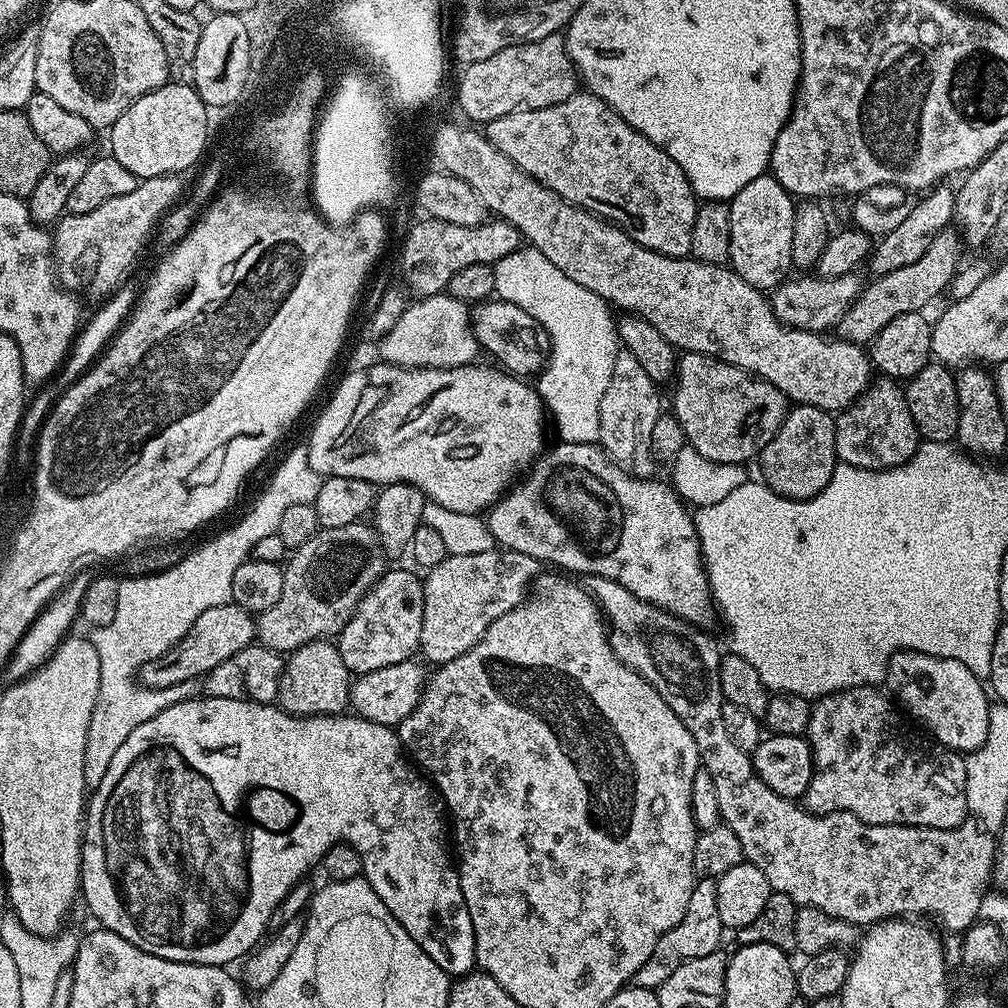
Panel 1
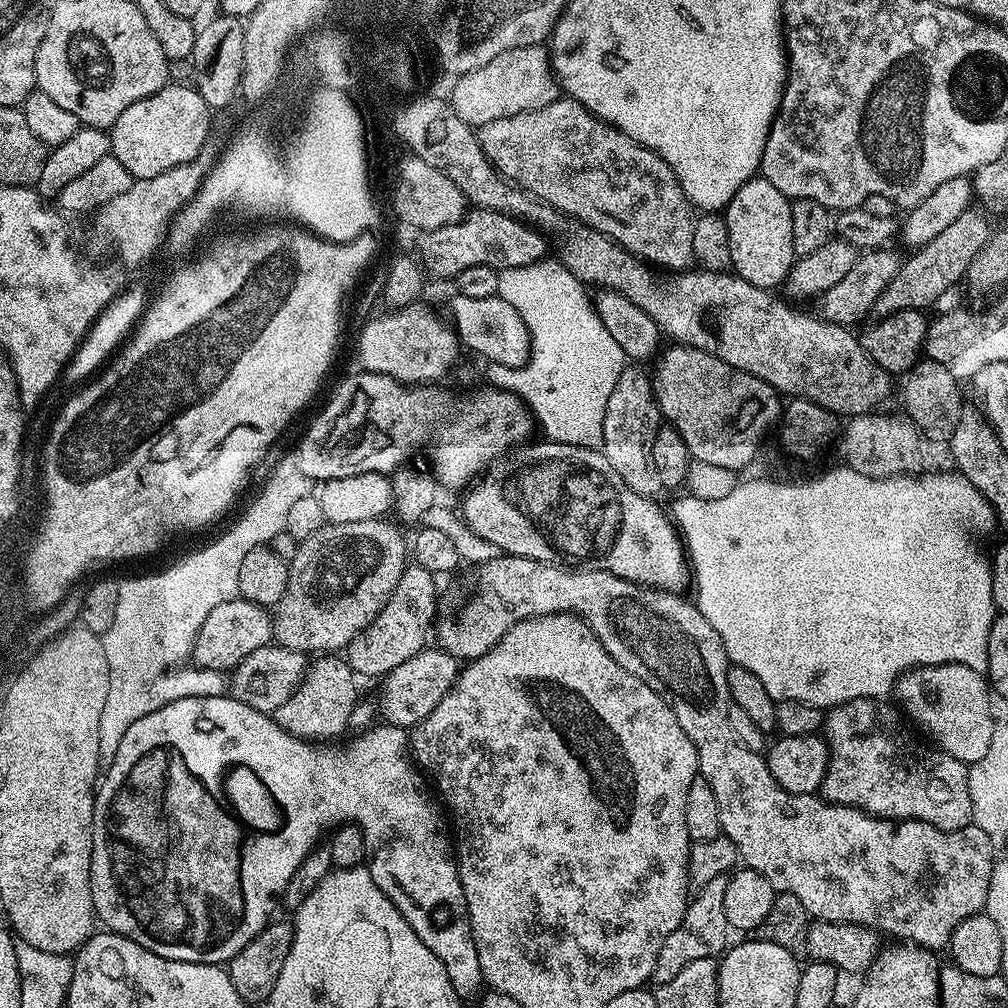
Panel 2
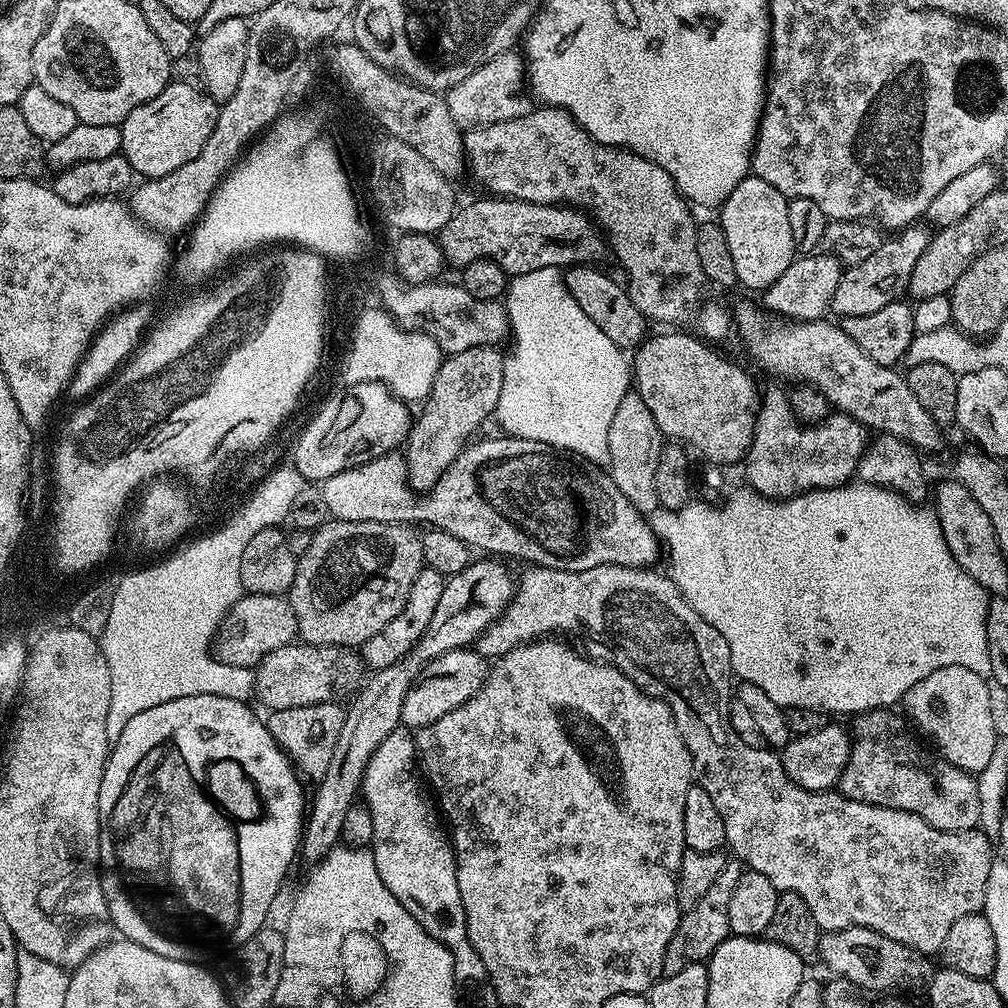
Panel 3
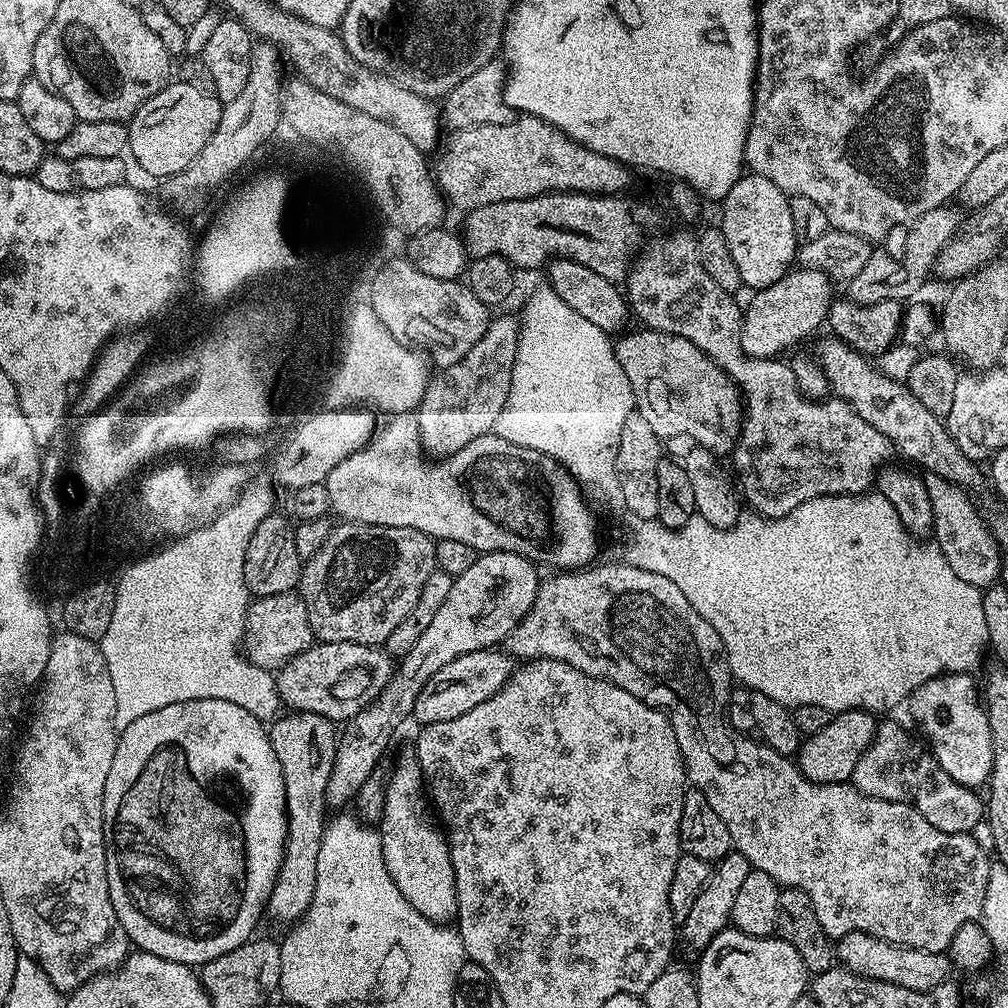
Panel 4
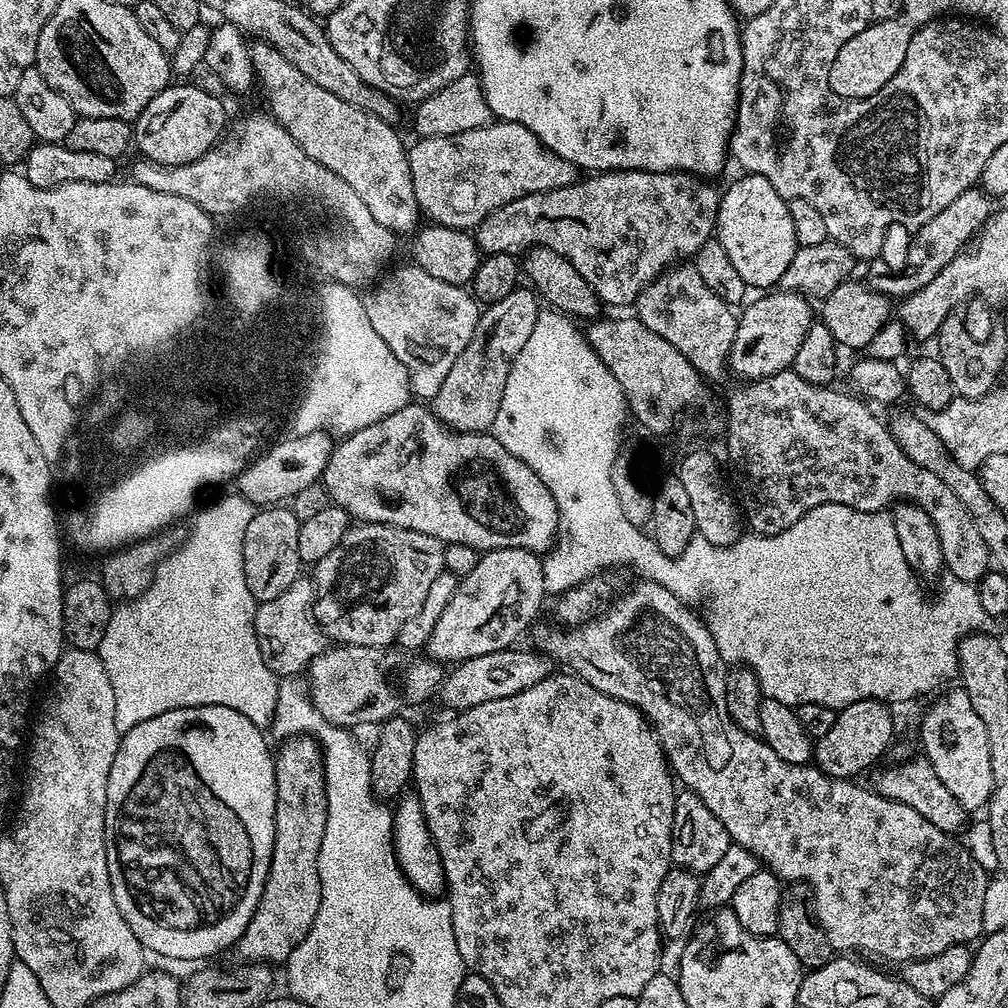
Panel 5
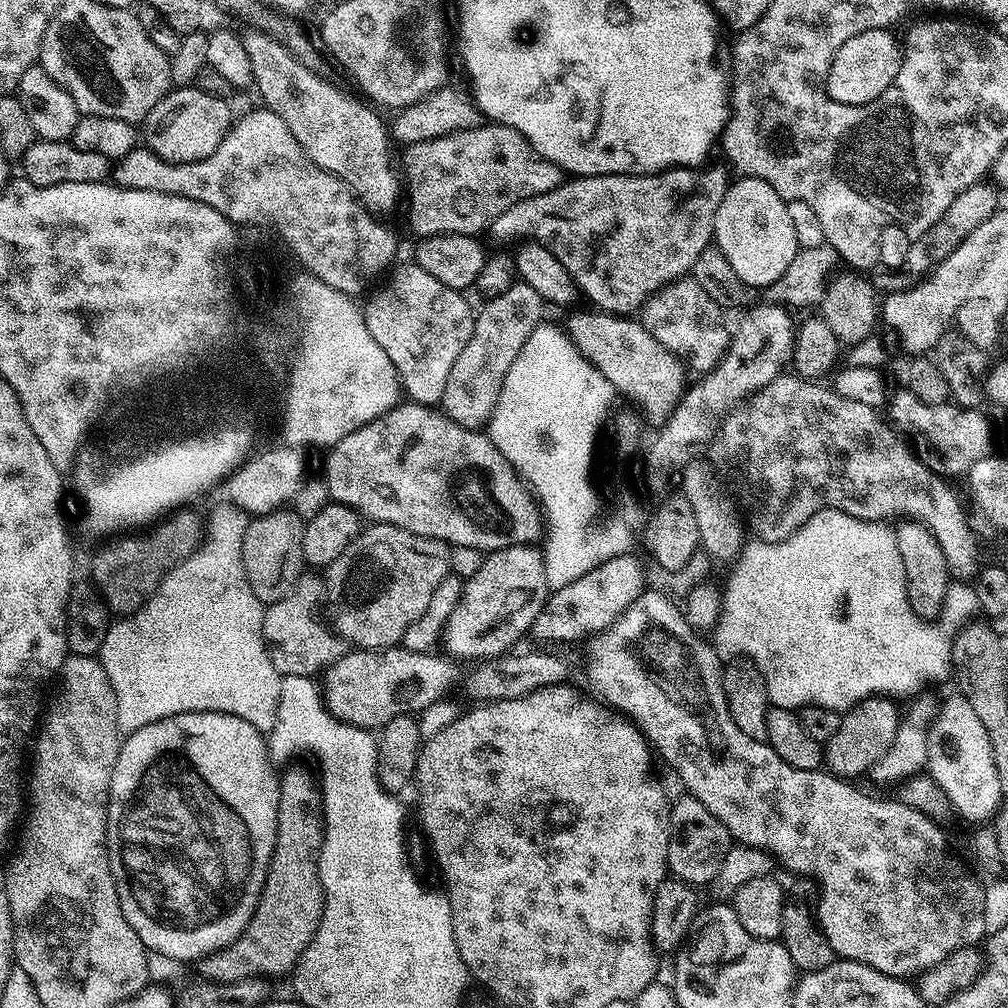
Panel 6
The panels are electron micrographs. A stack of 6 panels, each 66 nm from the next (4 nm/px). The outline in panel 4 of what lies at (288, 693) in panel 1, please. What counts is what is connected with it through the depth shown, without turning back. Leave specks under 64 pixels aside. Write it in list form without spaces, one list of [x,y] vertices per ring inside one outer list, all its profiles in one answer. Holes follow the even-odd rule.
[[[295,710],[271,721],[268,737],[274,746],[278,766],[282,766],[284,783],[284,815],[288,826],[284,857],[278,870],[278,878],[266,905],[267,915],[281,920],[284,926],[291,926],[303,916],[314,898],[314,882],[318,876],[318,850],[324,837],[326,819],[324,812],[329,809],[326,786],[330,770],[336,757],[338,728],[325,716],[313,712]]]

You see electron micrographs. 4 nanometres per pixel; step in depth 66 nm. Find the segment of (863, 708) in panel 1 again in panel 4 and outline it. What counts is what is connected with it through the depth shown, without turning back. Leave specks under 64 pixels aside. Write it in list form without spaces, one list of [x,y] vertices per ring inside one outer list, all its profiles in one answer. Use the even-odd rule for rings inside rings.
[[[894,721],[877,723],[876,737],[872,744],[858,758],[858,766],[854,766],[851,785],[864,796],[882,798],[886,802],[902,802],[910,805],[930,826],[938,826],[946,834],[959,832],[971,833],[976,823],[986,816],[986,804],[976,797],[971,788],[963,788],[946,770],[936,767],[936,759],[931,751],[915,735],[911,736],[906,729]]]

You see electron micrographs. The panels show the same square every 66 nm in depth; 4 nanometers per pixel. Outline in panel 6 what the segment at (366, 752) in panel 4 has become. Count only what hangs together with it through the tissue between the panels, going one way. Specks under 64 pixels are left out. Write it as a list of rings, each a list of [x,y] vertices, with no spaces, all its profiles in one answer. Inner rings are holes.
[[[512,544],[508,548],[499,548],[496,552],[489,552],[483,557],[484,560],[476,568],[476,573],[469,578],[464,584],[464,593],[460,596],[460,601],[452,608],[452,613],[448,616],[448,625],[444,628],[444,636],[442,632],[442,644],[449,648],[447,651],[451,653],[453,657],[465,656],[466,659],[472,660],[475,656],[480,656],[479,658],[499,658],[509,651],[508,648],[511,644],[516,644],[528,631],[533,631],[534,625],[536,624],[536,619],[538,614],[542,609],[544,609],[544,603],[548,601],[550,595],[550,589],[548,583],[546,582],[546,570],[544,569],[544,553],[539,547],[529,546],[527,544]]]

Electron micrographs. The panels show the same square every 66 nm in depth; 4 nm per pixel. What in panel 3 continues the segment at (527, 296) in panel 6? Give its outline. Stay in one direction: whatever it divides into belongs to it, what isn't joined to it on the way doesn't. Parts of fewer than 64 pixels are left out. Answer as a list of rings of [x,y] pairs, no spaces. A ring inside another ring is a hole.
[[[481,347],[468,349],[462,353],[454,353],[441,359],[440,369],[434,378],[434,386],[428,399],[423,401],[420,417],[415,417],[406,441],[406,463],[408,466],[408,484],[417,494],[429,492],[442,478],[442,474],[456,463],[456,457],[464,451],[466,442],[477,435],[480,424],[484,424],[495,413],[499,395],[502,391],[503,366],[505,353],[499,347]]]

